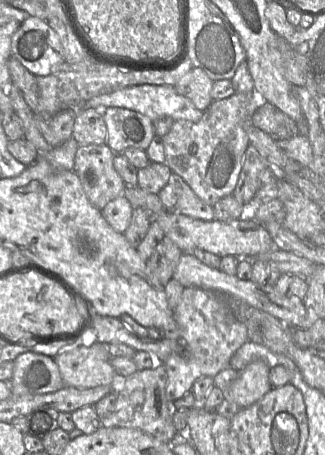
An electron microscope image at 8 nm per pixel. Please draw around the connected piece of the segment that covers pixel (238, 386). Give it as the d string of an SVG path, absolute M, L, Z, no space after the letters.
M261 360L249 363L228 387L226 398L240 409L253 405L272 389L269 372L270 368Z

